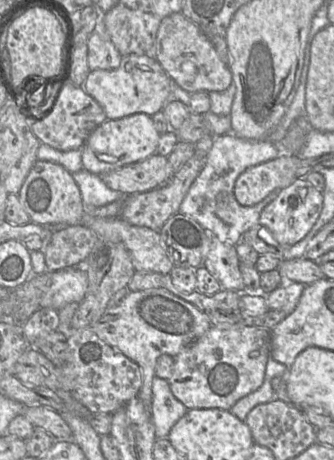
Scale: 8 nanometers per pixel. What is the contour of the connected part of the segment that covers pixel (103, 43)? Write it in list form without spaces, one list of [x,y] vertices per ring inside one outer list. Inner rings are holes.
[[[102,17],[95,30],[89,35],[88,66],[93,70],[114,70],[120,66],[122,55],[103,31]]]

